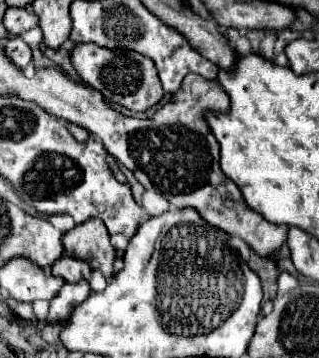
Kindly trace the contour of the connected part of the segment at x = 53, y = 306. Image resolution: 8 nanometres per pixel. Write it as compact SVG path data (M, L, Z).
M79 281L79 283L65 283L61 287L61 291L57 293L57 297L53 297L49 301L49 315L47 315L47 323L63 323L65 317L69 317L69 313L81 303L85 301L85 297L89 297L91 289L87 281Z

